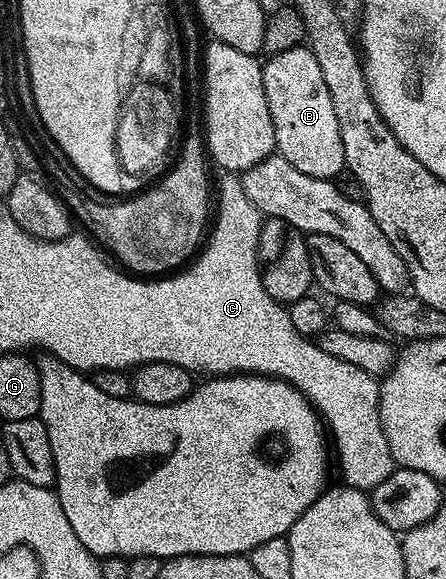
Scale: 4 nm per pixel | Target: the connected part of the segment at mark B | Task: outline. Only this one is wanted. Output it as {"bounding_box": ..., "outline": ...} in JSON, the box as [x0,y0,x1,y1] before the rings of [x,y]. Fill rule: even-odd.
{"bounding_box":[262,44,347,181],"outline":[[[302,44],[289,51],[270,54],[266,60],[262,62],[265,103],[269,103],[269,115],[273,115],[278,156],[289,159],[289,163],[293,163],[293,167],[297,167],[297,171],[302,171],[304,175],[313,175],[322,181],[338,178],[347,163],[345,147],[341,143],[337,111],[333,111],[333,99],[329,99],[329,87],[325,87],[325,79],[321,76],[321,67],[317,64],[313,51]]]}

